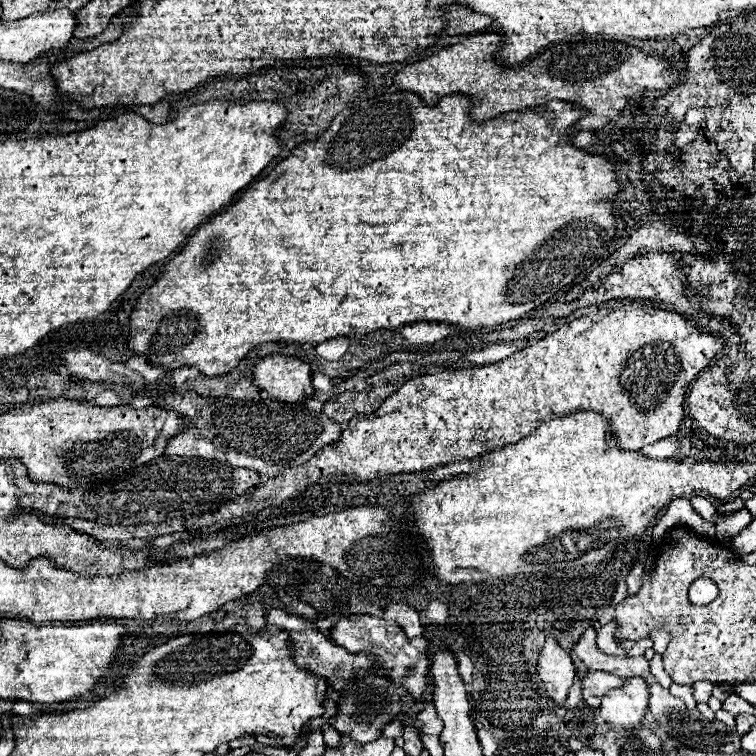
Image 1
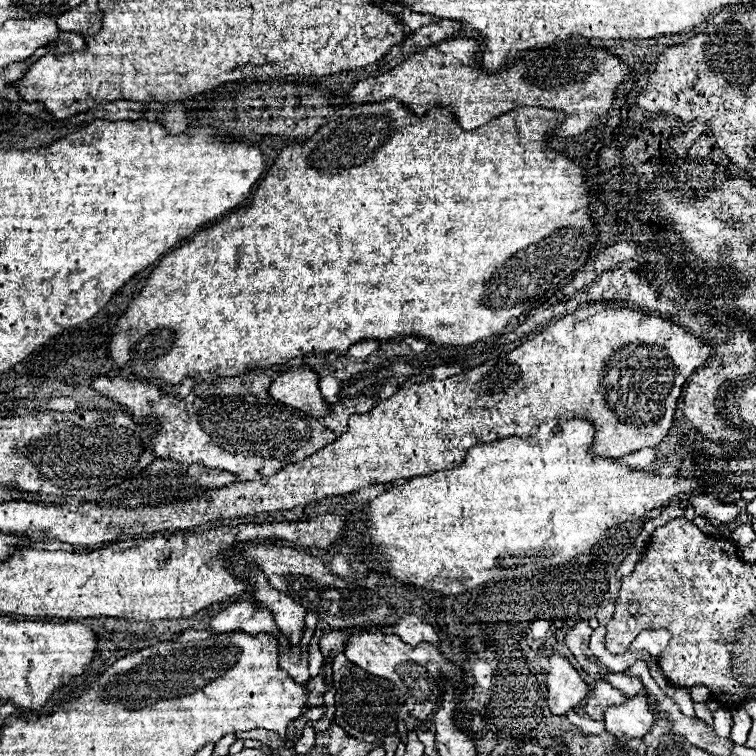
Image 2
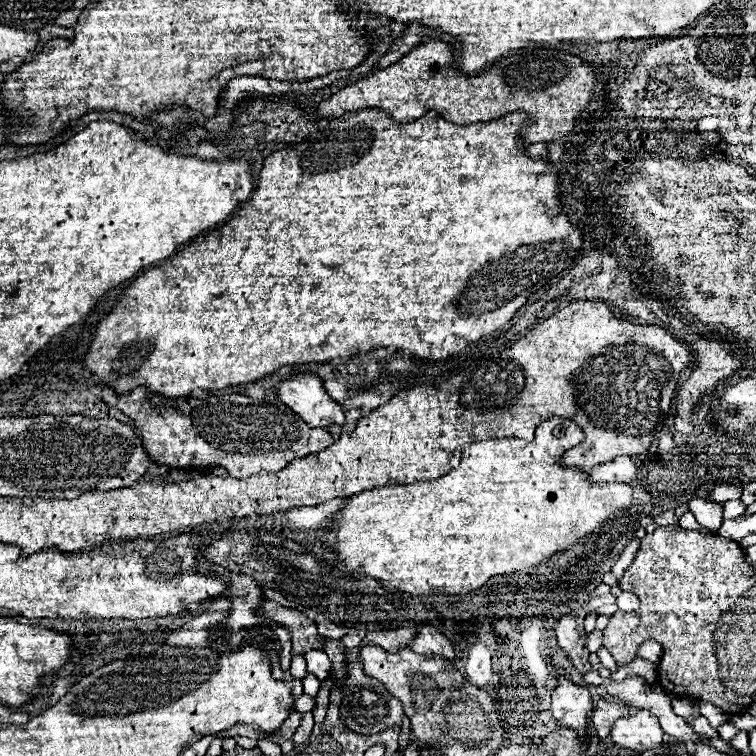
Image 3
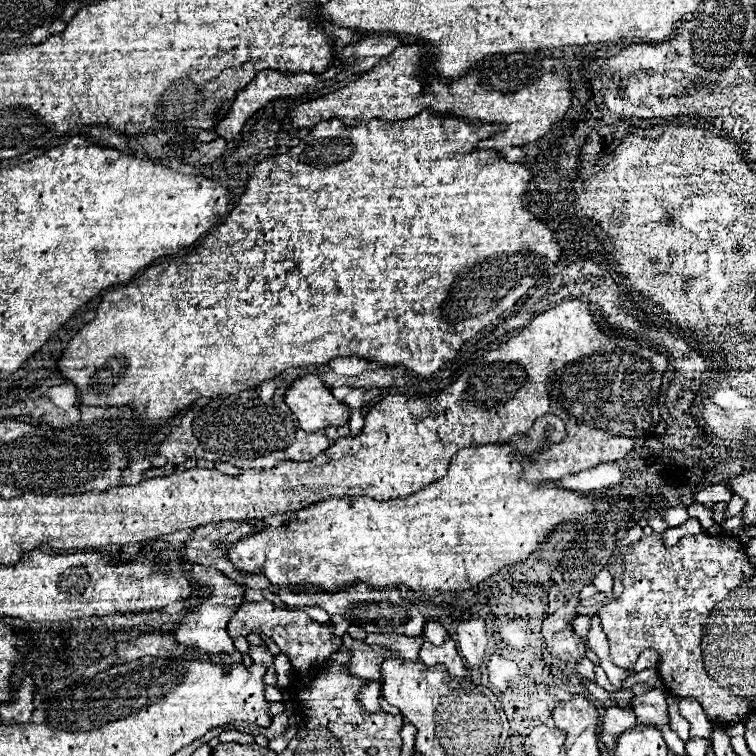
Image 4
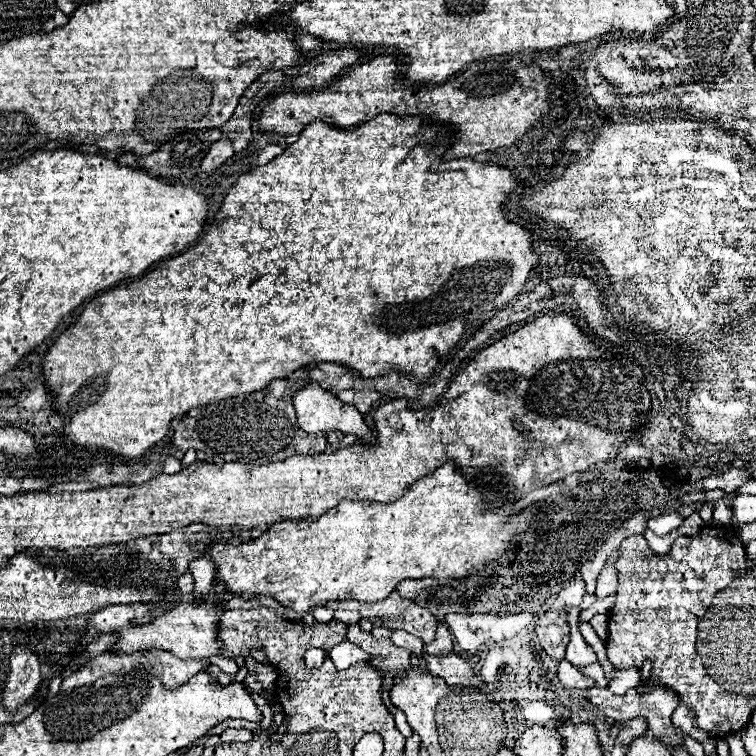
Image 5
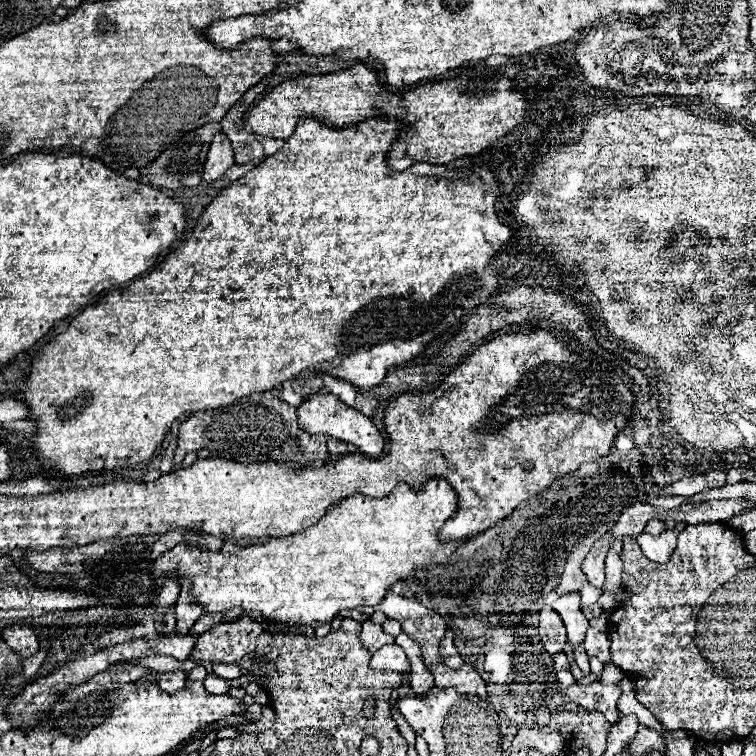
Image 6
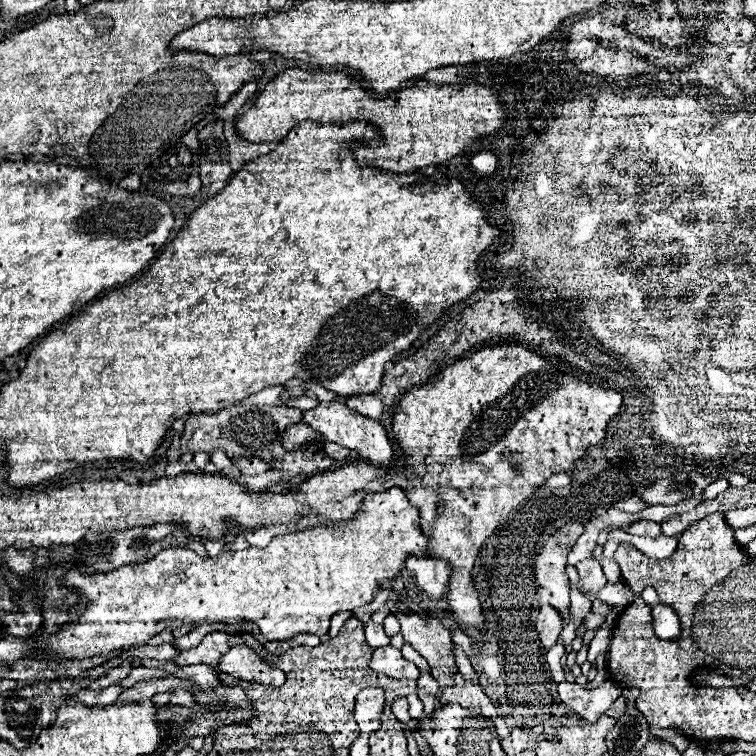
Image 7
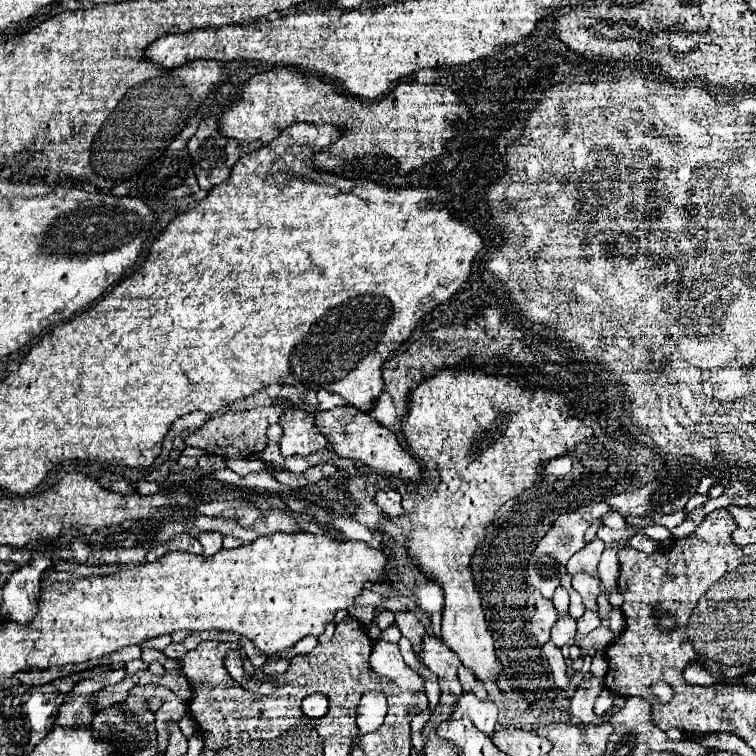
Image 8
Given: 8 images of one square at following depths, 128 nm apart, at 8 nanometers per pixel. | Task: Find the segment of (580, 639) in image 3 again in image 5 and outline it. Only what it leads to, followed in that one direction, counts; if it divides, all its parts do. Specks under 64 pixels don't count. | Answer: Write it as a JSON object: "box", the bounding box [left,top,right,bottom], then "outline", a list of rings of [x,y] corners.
{"box":[536,606,570,662],"outline":[[[552,606],[548,612],[540,614],[540,622],[536,624],[536,638],[550,658],[558,662],[564,660],[564,650],[570,638],[566,612],[562,612],[558,606]]]}

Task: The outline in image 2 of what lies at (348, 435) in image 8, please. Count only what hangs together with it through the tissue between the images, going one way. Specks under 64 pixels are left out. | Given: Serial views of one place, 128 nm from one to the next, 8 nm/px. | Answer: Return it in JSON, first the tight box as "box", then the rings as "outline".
{"box":[270,368,330,418],"outline":[[[292,368],[280,374],[270,384],[270,396],[312,418],[324,418],[330,412],[330,404],[318,390],[318,374],[308,368]]]}

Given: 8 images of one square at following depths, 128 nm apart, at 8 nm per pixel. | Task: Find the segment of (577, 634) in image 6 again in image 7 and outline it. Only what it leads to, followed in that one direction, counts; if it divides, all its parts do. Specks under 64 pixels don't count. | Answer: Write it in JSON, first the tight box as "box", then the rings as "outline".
{"box":[534,522,586,620],"outline":[[[586,522],[564,524],[564,532],[554,532],[534,560],[534,576],[542,588],[550,590],[550,604],[562,614],[564,620],[570,618],[570,588],[564,572],[566,556],[580,538],[584,524]]]}

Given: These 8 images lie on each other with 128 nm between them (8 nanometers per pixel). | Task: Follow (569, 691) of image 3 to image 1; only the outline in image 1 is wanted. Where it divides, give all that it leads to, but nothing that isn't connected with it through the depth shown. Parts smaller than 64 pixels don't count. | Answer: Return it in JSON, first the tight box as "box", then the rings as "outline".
{"box":[538,636,576,704],"outline":[[[552,636],[546,638],[546,644],[538,658],[538,676],[546,686],[548,696],[562,704],[568,696],[570,686],[576,680],[576,668],[570,660],[570,654],[562,650]]]}

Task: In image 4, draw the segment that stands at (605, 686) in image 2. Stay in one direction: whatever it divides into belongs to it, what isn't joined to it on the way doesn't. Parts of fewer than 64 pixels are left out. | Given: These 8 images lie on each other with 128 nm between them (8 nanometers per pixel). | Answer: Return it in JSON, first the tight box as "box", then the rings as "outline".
{"box":[600,708,638,750],"outline":[[[606,708],[604,710],[604,722],[602,722],[602,734],[600,734],[600,740],[606,744],[606,748],[614,750],[616,748],[616,740],[622,732],[626,732],[628,728],[634,728],[638,724],[634,712],[626,712],[626,710],[620,710],[620,708]]]}

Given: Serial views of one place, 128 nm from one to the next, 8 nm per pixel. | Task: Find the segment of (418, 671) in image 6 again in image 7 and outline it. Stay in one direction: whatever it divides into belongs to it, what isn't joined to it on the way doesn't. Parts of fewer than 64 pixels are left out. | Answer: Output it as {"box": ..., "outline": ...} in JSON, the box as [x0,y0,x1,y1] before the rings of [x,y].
{"box":[418,674,438,714],"outline":[[[422,674],[418,680],[418,696],[424,704],[424,714],[434,712],[434,702],[438,696],[438,682],[430,674]]]}

